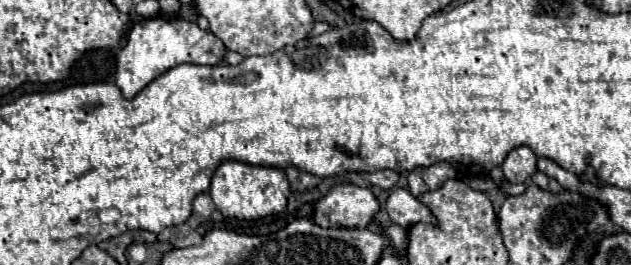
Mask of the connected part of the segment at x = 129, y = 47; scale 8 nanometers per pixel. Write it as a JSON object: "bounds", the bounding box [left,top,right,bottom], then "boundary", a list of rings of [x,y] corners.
{"bounds":[117,17,225,99],"boundary":[[[153,17],[139,21],[131,33],[127,45],[121,49],[117,57],[117,87],[121,89],[125,99],[133,99],[145,85],[153,79],[163,75],[165,71],[173,69],[181,63],[195,63],[195,65],[223,65],[225,59],[225,45],[215,37],[211,31],[201,29],[197,23],[187,21],[183,17]]]}

